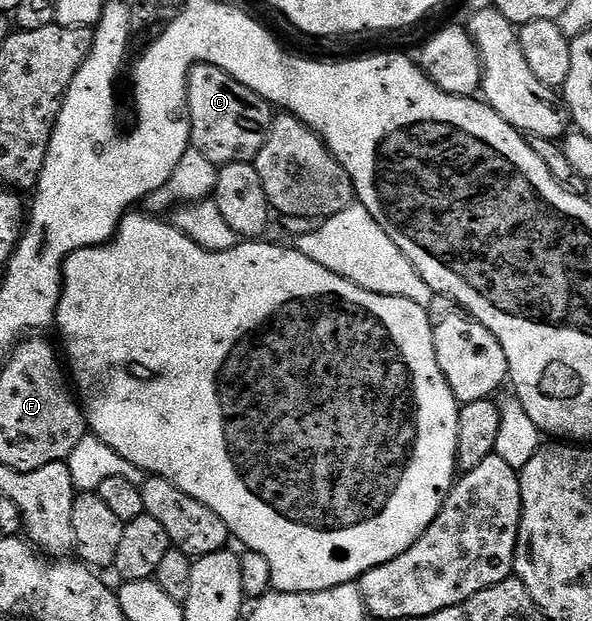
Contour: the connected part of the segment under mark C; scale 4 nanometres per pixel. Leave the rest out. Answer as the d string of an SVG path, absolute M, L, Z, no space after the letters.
M196 63L187 78L187 108L191 118L191 142L211 156L216 165L250 163L271 132L273 108L253 89L241 85L217 65Z

